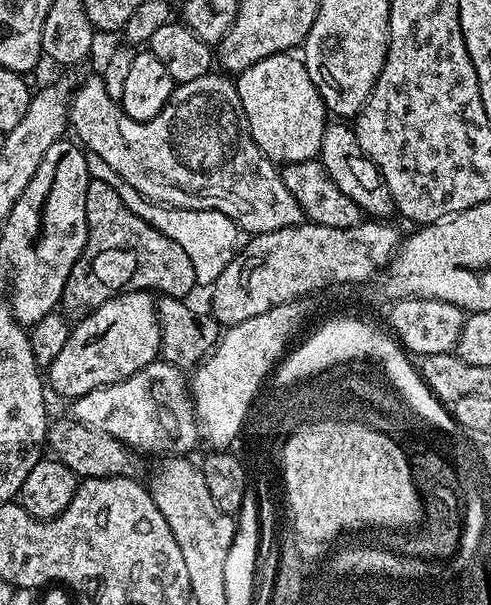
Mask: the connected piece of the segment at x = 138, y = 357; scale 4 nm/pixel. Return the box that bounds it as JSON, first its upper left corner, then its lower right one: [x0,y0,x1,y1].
[46,291,160,401]

